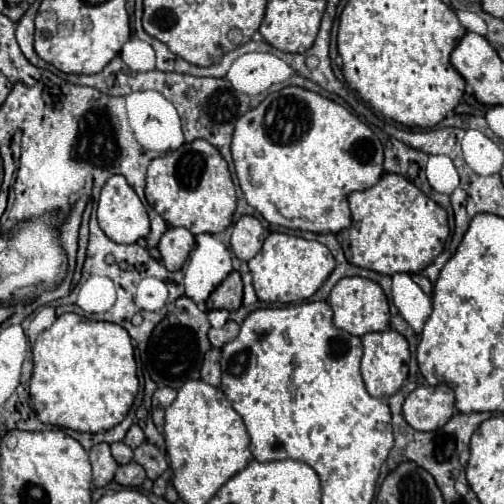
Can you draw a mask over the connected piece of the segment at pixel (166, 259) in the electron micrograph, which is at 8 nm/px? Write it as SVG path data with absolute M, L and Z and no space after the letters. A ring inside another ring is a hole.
M169 227L161 237L157 249L163 257L163 265L169 271L179 271L187 261L193 245L195 245L195 237L191 235L191 231L183 227Z

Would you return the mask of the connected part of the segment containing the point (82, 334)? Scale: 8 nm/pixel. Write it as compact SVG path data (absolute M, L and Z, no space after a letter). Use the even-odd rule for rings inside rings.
M63 313L57 321L43 331L33 345L33 377L31 377L31 403L37 413L37 419L47 425L57 425L73 431L85 433L103 433L119 425L139 389L137 365L133 355L133 345L129 333L117 325L107 321L91 321L77 313Z

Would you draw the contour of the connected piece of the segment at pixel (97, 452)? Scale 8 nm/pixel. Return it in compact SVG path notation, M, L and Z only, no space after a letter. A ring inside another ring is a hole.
M99 443L89 451L89 461L93 467L93 485L95 487L105 487L107 483L113 481L115 469L119 467L117 461L113 459L109 451L109 443Z

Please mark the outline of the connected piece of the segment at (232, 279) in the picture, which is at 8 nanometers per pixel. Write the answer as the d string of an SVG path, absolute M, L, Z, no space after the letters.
M231 271L229 277L209 295L207 309L227 309L235 311L241 307L243 301L243 283L237 271Z

